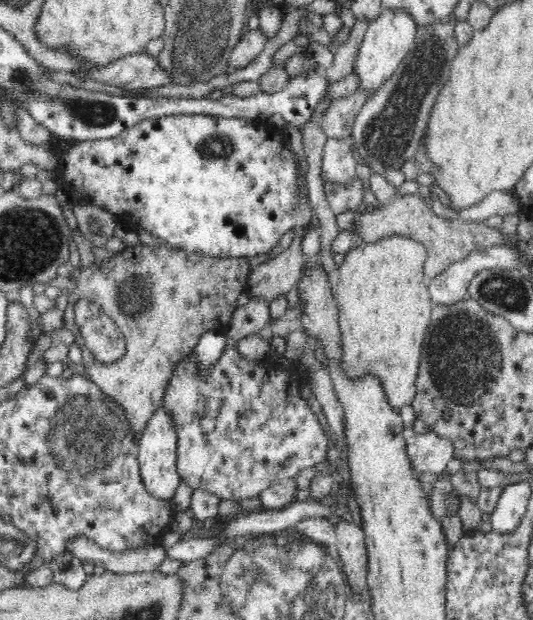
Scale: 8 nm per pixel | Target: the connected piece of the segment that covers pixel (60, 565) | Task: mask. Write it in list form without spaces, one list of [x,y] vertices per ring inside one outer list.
[[[68,551],[56,556],[48,567],[52,570],[53,583],[66,586],[71,590],[80,589],[87,578],[80,559]]]

